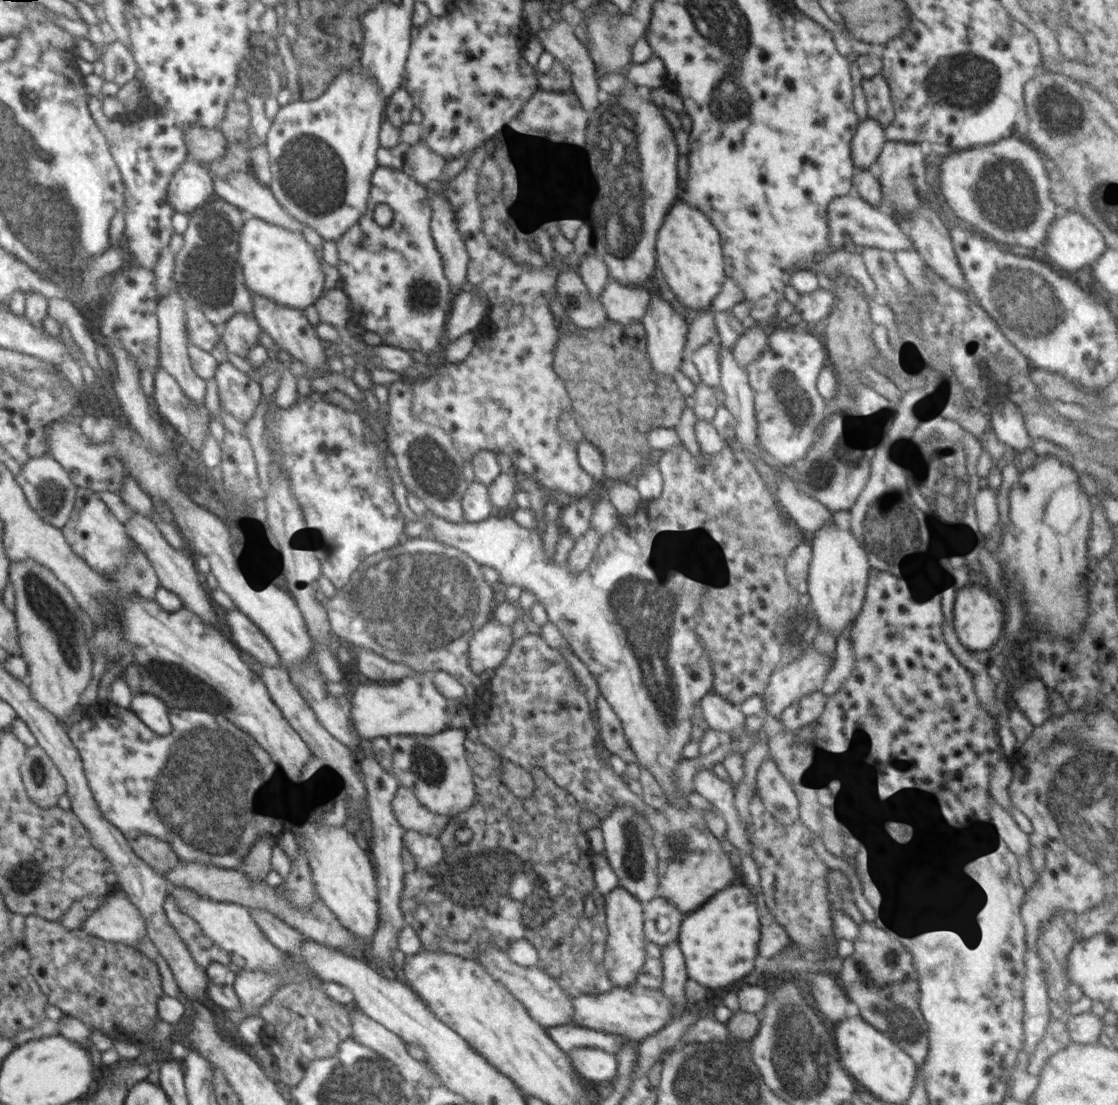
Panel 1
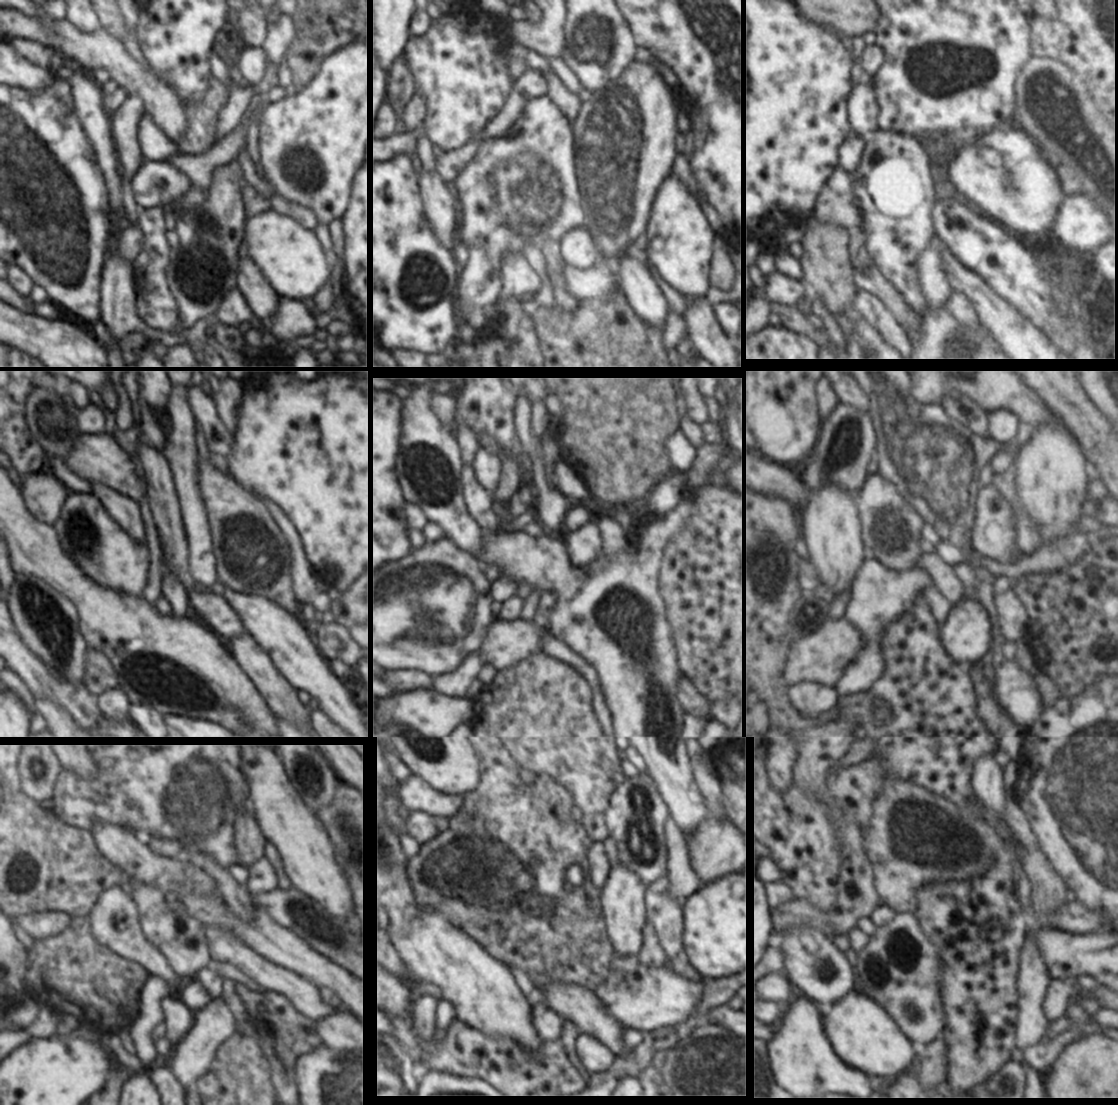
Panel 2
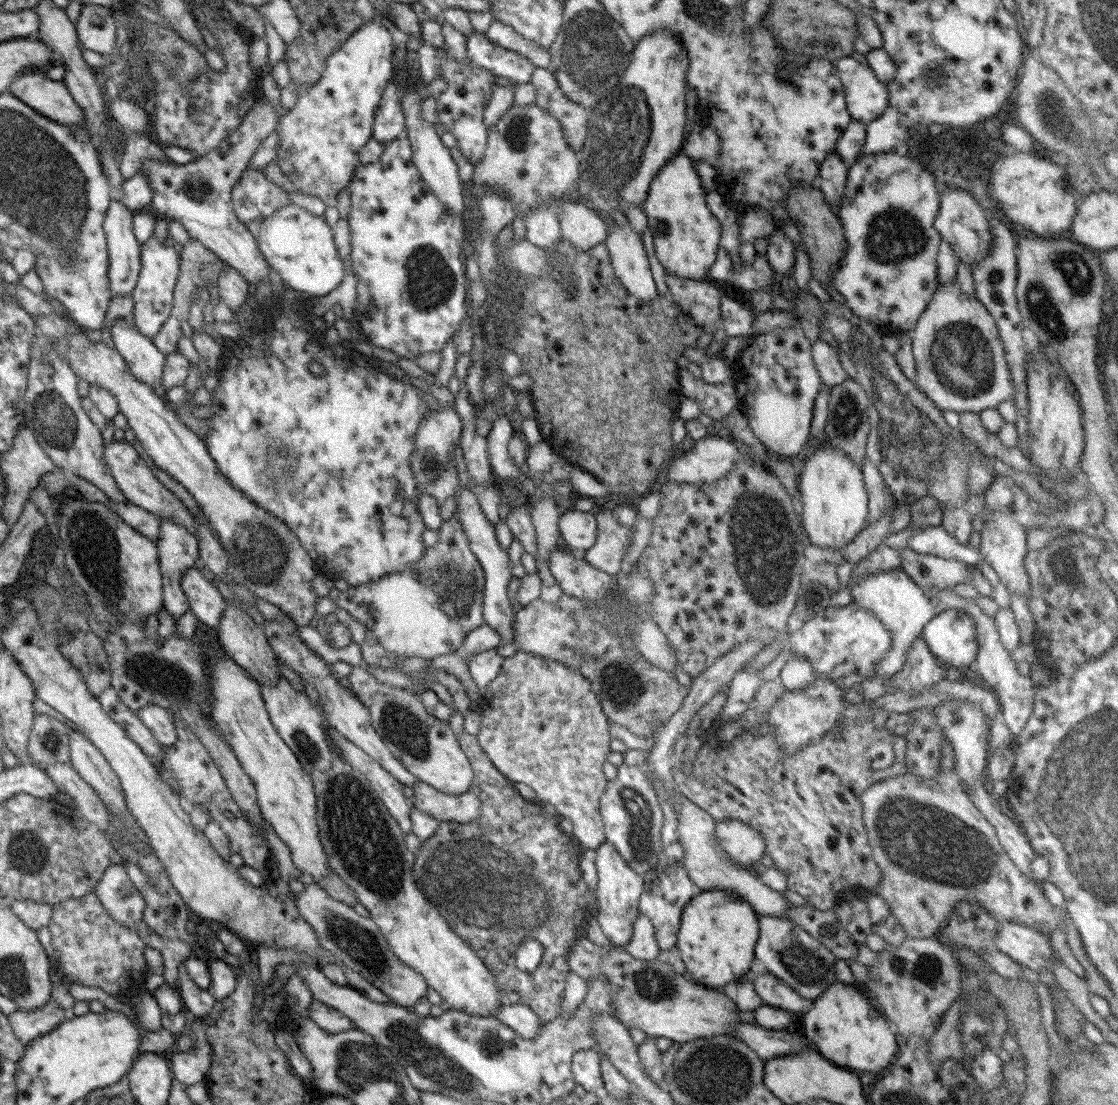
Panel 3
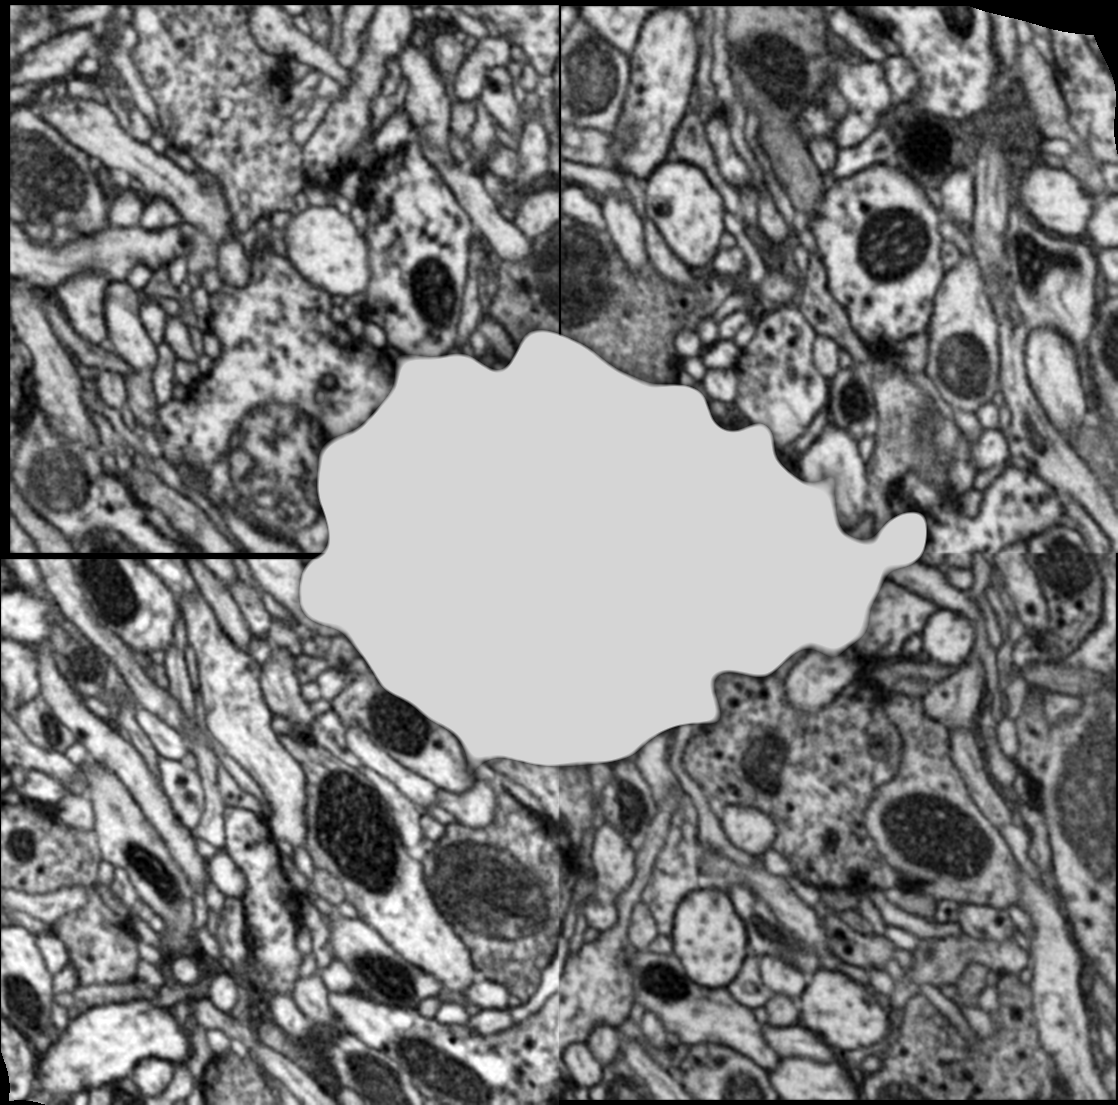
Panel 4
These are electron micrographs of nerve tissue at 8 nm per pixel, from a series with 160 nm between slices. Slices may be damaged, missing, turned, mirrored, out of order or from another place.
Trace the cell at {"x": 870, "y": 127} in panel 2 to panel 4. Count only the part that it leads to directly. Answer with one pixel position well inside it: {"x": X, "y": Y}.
{"x": 863, "y": 84}

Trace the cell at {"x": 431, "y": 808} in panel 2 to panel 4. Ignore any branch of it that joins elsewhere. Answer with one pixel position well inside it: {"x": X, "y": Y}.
{"x": 476, "y": 808}

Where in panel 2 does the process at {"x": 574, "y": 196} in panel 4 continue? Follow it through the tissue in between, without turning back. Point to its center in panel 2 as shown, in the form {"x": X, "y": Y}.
{"x": 578, "y": 248}

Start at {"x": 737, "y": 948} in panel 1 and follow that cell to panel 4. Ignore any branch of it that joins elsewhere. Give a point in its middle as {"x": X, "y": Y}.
{"x": 711, "y": 939}

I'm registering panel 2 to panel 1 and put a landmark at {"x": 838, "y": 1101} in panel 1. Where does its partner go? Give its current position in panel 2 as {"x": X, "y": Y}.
{"x": 846, "y": 1093}

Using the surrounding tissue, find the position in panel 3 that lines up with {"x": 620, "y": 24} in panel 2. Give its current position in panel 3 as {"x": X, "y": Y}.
{"x": 625, "y": 26}

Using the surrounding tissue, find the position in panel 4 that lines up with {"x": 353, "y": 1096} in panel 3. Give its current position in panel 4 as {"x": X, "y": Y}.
{"x": 354, "y": 1102}

